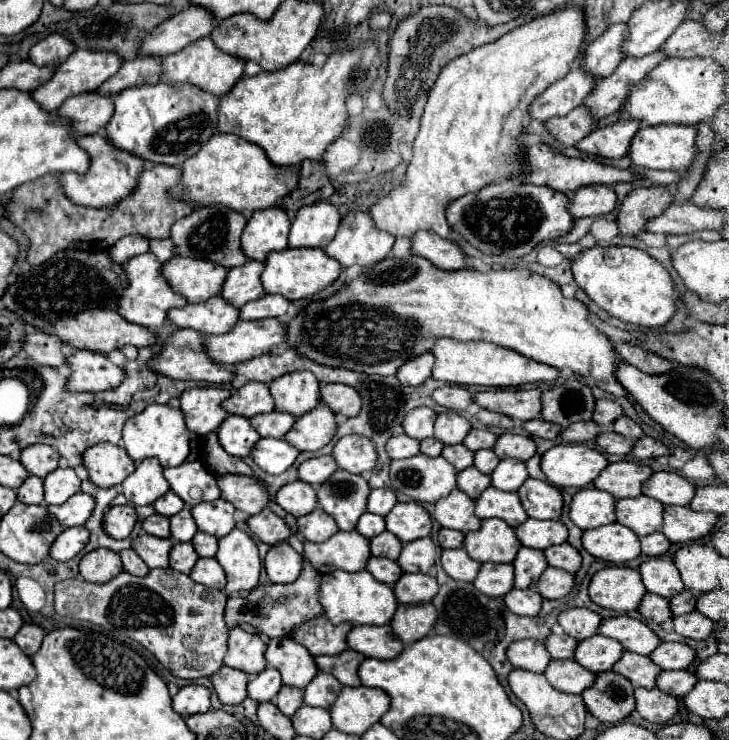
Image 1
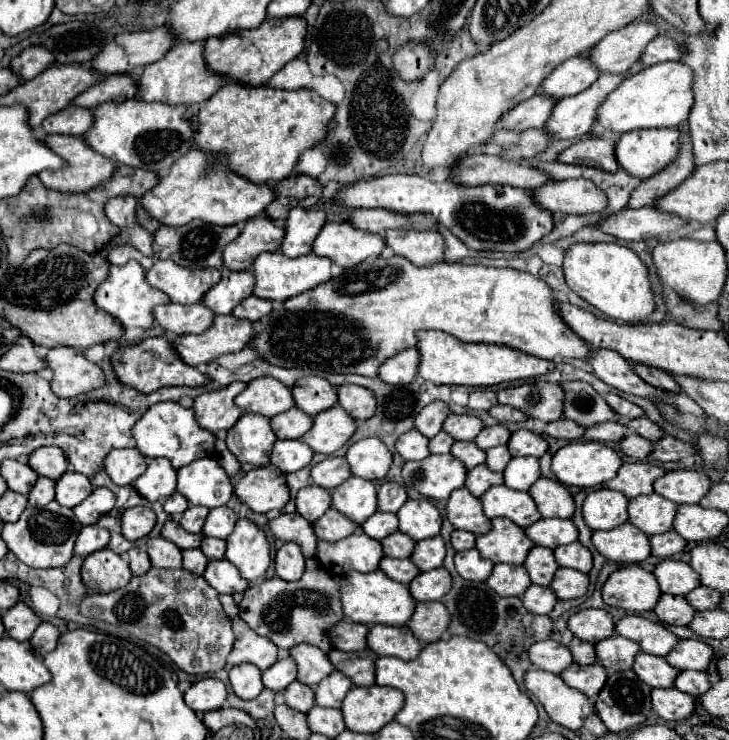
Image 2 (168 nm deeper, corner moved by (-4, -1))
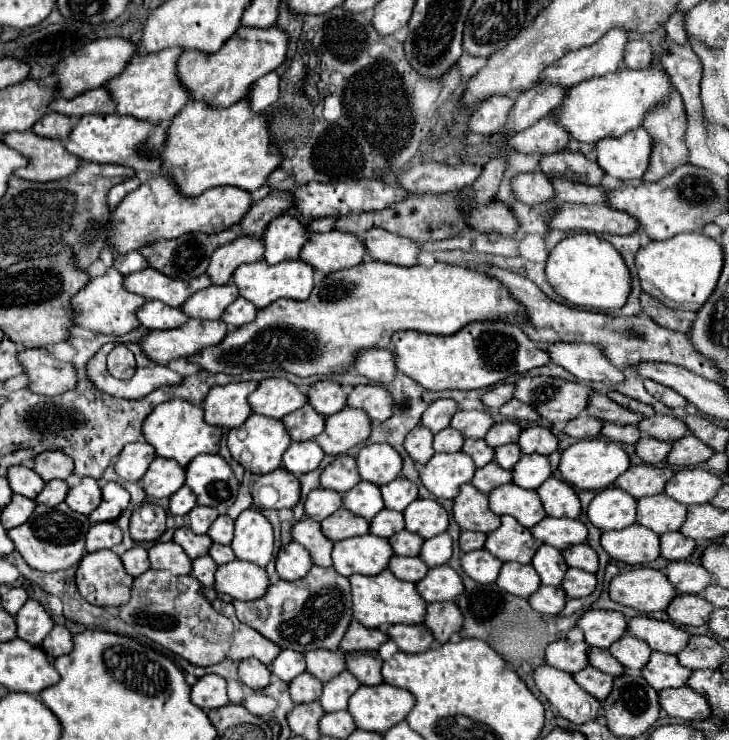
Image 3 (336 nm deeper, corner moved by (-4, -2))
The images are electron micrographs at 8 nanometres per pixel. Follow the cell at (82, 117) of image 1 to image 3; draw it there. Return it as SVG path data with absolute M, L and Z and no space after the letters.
M49 112L49 114L45 114L41 120L37 120L31 130L33 130L37 136L43 136L43 138L65 140L65 138L69 136L71 128L73 128L71 118L67 118L67 116L63 116L63 114L53 114L53 112Z

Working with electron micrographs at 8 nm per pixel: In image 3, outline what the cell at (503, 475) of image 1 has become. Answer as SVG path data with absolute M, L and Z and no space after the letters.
M525 454L513 468L513 482L527 490L537 490L549 476L549 458L541 454Z

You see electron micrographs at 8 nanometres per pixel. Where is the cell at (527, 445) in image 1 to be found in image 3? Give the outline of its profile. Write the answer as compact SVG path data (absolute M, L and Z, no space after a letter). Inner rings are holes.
M531 426L531 428L525 428L519 436L519 442L521 446L521 452L523 454L545 454L549 456L551 452L557 450L559 446L559 440L557 436L549 430L549 428L543 428L543 426ZM551 450L551 452L549 452Z

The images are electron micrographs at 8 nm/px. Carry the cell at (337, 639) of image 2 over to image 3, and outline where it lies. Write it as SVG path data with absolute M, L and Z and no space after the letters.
M357 620L351 622L349 630L345 632L341 640L341 650L343 652L357 652L357 650L377 650L381 644L385 644L389 636L381 630L375 628L365 628Z

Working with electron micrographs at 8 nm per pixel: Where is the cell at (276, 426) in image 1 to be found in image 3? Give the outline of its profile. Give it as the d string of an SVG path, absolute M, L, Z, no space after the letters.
M309 404L299 408L299 412L291 412L291 416L283 418L293 440L313 440L325 430L325 416L317 414Z

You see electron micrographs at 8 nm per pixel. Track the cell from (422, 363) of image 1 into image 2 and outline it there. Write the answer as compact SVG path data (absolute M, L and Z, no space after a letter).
M407 349L395 355L395 359L387 359L387 363L379 367L379 379L391 385L401 385L401 383L407 385L415 381L417 371L419 371L419 351Z

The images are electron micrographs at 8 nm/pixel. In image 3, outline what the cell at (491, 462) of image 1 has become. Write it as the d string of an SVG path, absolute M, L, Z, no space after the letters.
M517 444L495 448L495 462L505 470L511 470L519 462L519 458L521 458L521 448Z

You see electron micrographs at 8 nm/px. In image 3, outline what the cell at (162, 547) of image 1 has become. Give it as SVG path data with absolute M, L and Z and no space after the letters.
M157 542L149 550L149 560L153 570L169 570L175 576L191 574L191 558L175 542Z

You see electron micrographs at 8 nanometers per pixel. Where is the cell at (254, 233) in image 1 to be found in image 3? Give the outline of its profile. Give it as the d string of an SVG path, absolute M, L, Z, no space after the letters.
M239 236L237 240L219 246L211 254L207 274L213 284L227 284L237 266L257 262L261 258L263 258L263 240Z

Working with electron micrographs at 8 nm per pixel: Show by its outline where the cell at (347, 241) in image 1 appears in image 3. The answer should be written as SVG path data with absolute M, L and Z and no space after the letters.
M331 230L323 234L309 234L299 258L321 274L333 274L363 262L363 240L347 232Z

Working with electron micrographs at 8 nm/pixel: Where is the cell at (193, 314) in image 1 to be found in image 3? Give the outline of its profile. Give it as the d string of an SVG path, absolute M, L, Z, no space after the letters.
M151 300L137 308L137 320L149 330L171 330L185 324L187 316L181 312L181 308L171 308Z

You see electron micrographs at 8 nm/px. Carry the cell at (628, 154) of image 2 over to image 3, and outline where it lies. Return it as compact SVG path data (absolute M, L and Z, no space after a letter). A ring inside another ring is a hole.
M635 128L619 138L603 138L595 144L597 164L601 170L621 182L641 180L651 154L651 136L645 128ZM639 176L639 178L627 178Z

